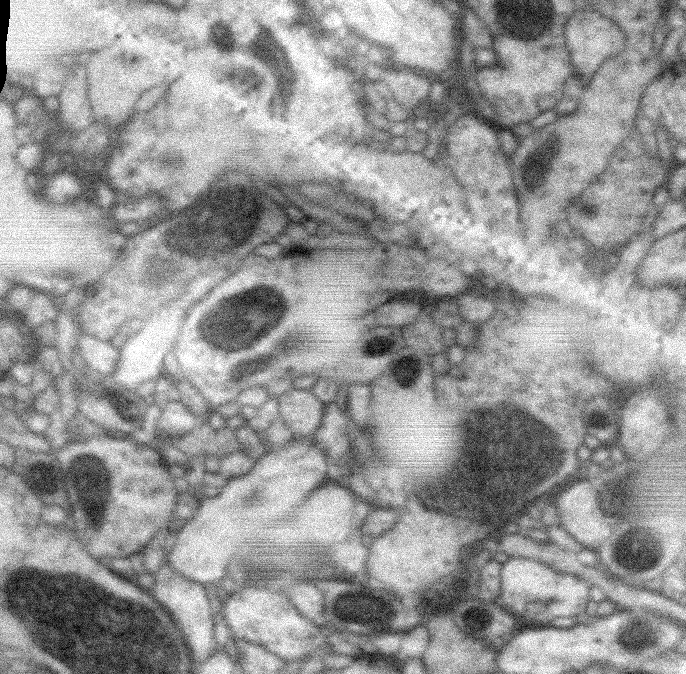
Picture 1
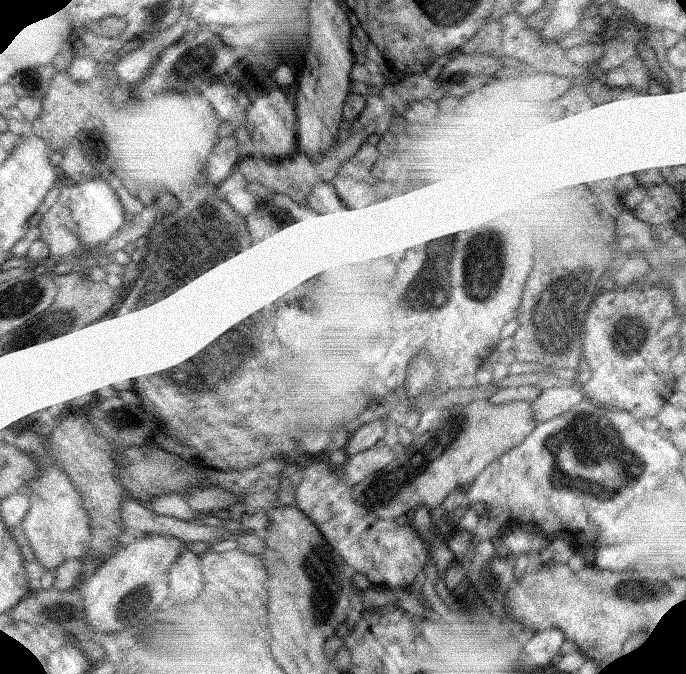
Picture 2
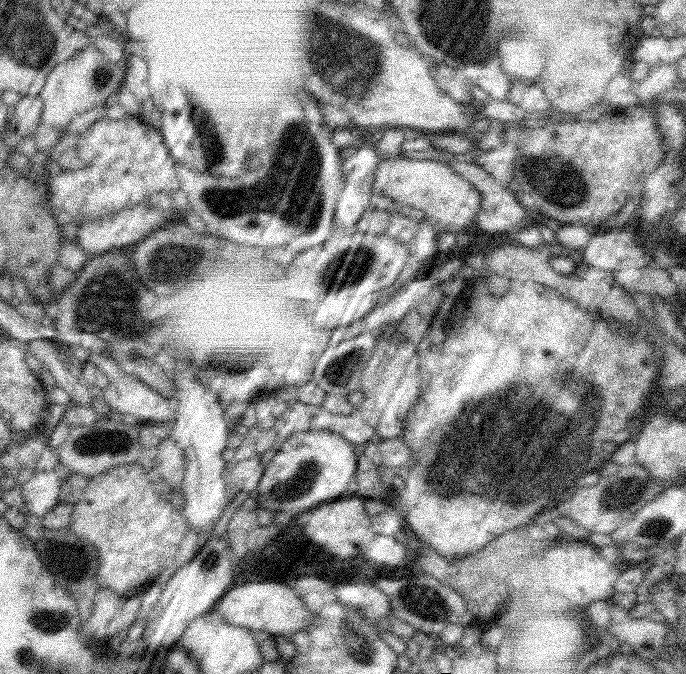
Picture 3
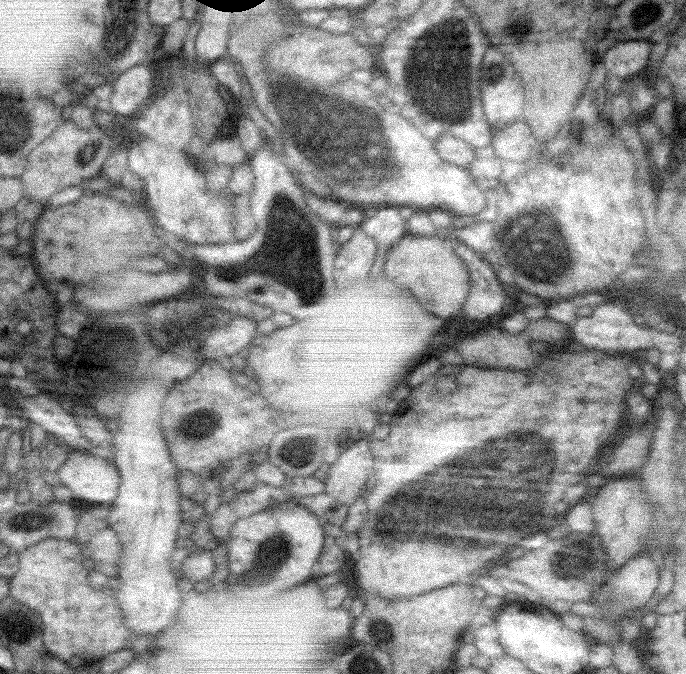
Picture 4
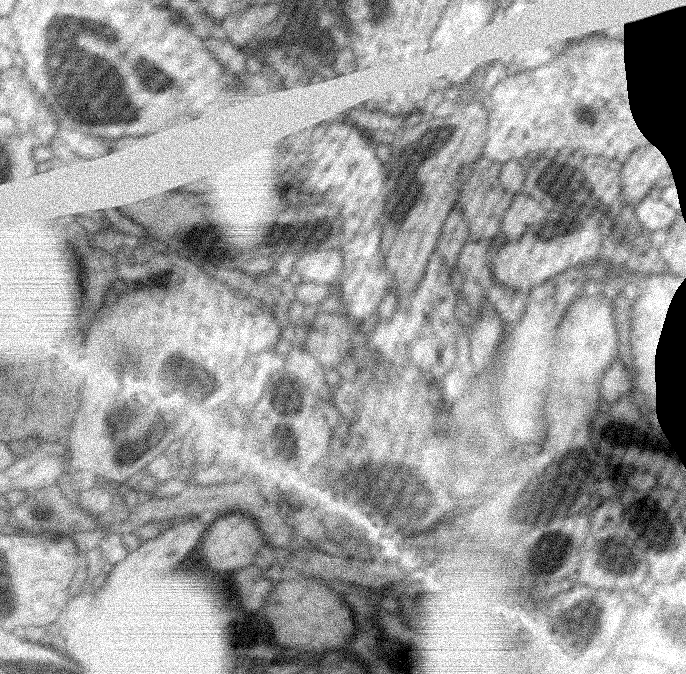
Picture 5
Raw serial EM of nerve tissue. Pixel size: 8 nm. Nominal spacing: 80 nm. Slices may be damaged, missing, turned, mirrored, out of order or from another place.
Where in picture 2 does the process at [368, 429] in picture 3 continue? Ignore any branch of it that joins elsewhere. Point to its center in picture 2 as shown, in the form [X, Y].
[357, 195]

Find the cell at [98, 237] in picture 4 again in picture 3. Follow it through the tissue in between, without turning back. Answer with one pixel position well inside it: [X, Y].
[121, 162]

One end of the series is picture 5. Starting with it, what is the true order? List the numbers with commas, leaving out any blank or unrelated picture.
5, 2, 1, 3, 4

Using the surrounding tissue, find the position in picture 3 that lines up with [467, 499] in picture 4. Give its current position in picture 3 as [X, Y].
[520, 438]

